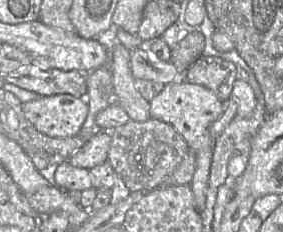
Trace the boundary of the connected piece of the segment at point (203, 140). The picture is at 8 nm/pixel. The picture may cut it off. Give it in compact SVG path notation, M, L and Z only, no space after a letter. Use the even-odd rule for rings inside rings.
M186 80L165 85L163 90L150 100L151 118L172 125L195 153L196 169L190 188L194 197L194 205L199 212L204 209L206 203L206 190L213 153L214 140L210 134L210 126L220 116L222 105L222 101L211 90Z

